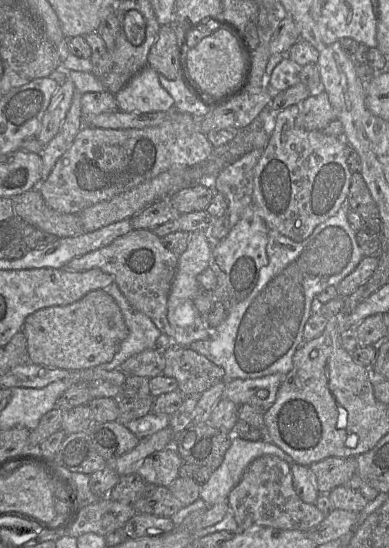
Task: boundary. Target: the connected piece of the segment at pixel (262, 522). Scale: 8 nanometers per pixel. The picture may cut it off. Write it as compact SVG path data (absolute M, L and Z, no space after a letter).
M264 455L252 461L227 501L240 531L271 527L307 532L326 517L315 504L300 499L293 486L291 465L274 455Z

